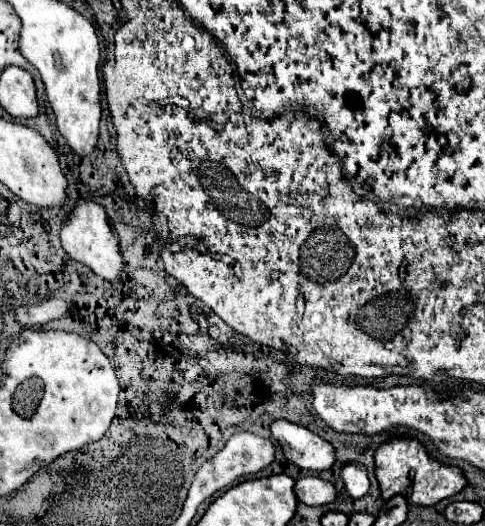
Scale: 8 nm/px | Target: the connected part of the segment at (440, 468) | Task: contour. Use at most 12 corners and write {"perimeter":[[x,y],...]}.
{"perimeter":[[412,437],[374,453],[384,499],[436,505],[460,493],[460,467],[432,459]]}

